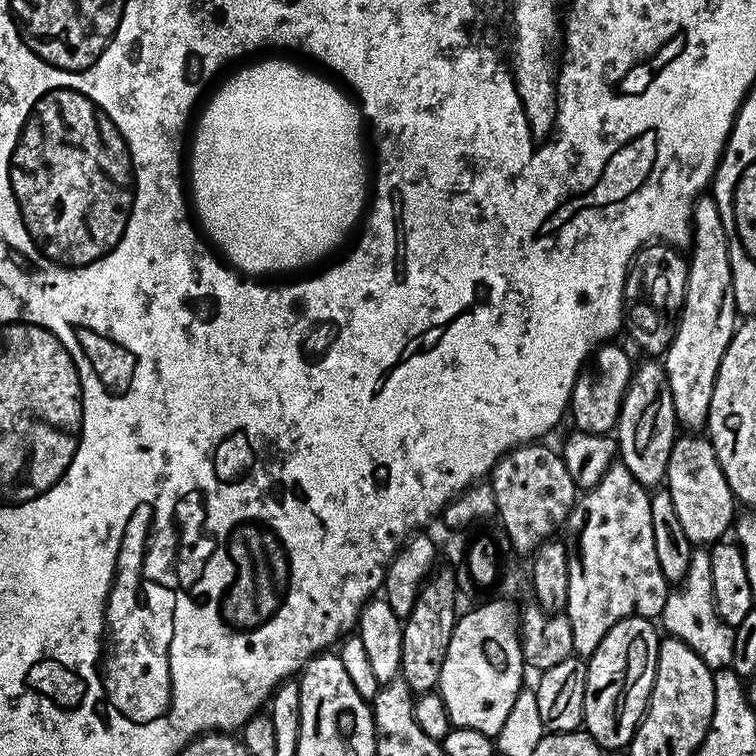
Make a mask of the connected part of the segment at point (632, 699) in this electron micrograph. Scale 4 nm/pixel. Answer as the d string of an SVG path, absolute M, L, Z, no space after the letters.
M631 616L630 618L622 618L622 622L618 622L614 626L610 626L610 630L606 630L606 638L602 638L602 642L598 642L598 650L594 650L594 654L590 657L587 657L586 663L588 665L588 669L586 670L586 702L584 703L584 722L582 725L583 731L589 732L589 734L594 738L594 742L598 747L602 750L611 750L613 748L623 748L627 749L628 744L634 738L634 734L636 733L636 727L640 725L640 719L644 717L644 712L648 708L648 699L650 698L650 694L652 693L652 687L654 686L654 678L656 677L656 667L658 666L658 650L660 649L660 641L662 639L661 633L658 631L656 633L656 628L651 619L647 616Z

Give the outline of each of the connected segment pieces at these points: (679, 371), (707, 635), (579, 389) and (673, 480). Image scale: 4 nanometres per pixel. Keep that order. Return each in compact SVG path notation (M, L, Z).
M701 195L692 206L691 248L680 321L674 324L672 342L662 356L662 365L668 376L677 425L684 430L700 430L708 422L710 398L714 394L718 366L722 366L722 354L726 354L726 346L738 327L726 226L722 226L722 214L718 214L711 195Z
M696 550L693 551L690 558L690 570L686 570L682 586L677 590L669 591L666 598L666 606L662 613L664 620L663 631L668 636L676 636L706 666L713 670L729 667L734 658L734 628L733 625L725 624L720 615L716 612L716 603L714 602L714 573L710 570L711 551Z
M609 342L599 345L574 382L570 401L570 420L572 416L573 422L576 423L573 425L581 432L599 436L611 433L619 422L619 412L622 410L623 398L633 371L634 364L619 343Z
M700 434L677 435L670 452L666 487L670 498L674 498L674 510L682 521L682 531L692 545L711 546L723 541L727 532L729 535L738 501L726 482L726 474L722 474L722 466L718 466L711 440Z

